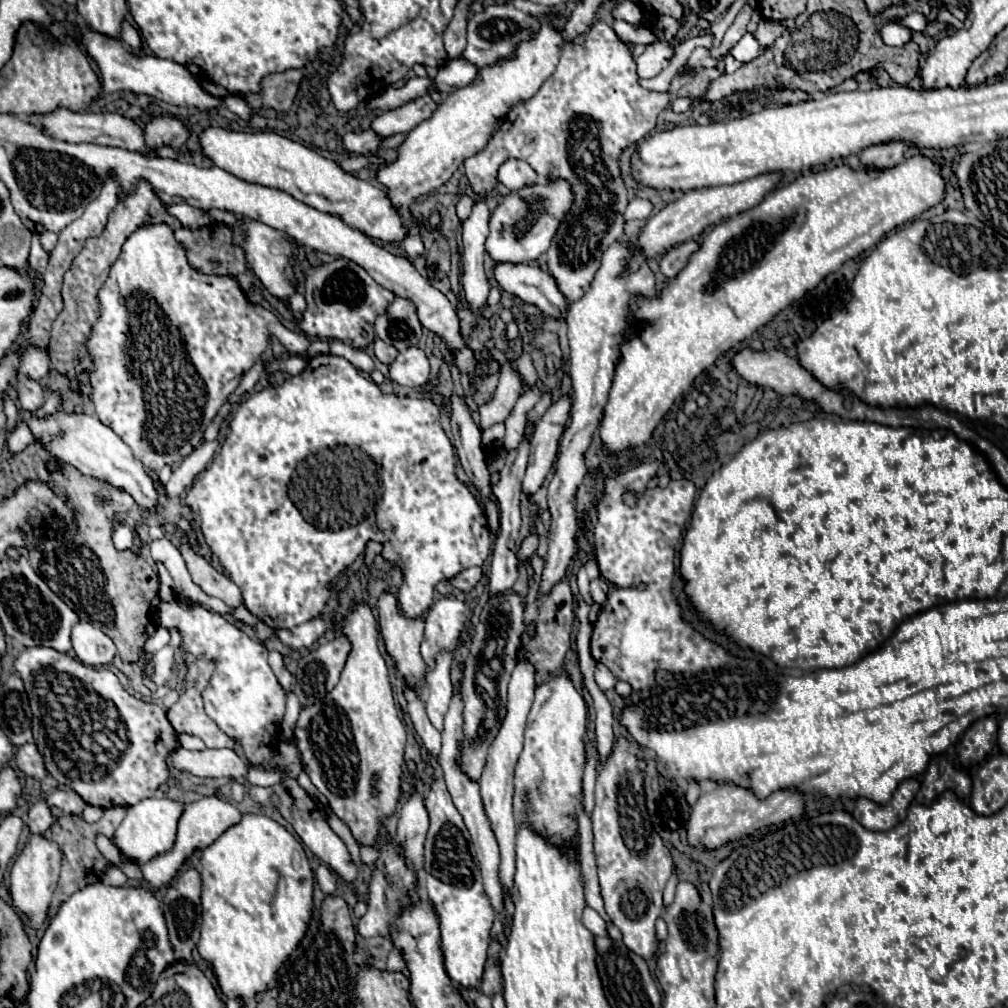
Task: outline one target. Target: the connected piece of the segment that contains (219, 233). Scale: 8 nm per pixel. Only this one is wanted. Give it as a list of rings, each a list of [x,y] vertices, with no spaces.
[[[212,223],[202,229],[178,229],[176,241],[186,249],[188,261],[200,273],[216,275],[240,275],[247,269],[245,254],[232,245],[228,225]]]

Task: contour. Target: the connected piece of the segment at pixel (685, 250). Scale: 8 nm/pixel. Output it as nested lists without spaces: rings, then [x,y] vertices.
[[[684,241],[680,245],[674,245],[672,249],[668,249],[662,257],[660,257],[660,271],[670,279],[674,275],[678,275],[678,271],[688,263],[690,253],[694,253],[698,249],[696,241]]]

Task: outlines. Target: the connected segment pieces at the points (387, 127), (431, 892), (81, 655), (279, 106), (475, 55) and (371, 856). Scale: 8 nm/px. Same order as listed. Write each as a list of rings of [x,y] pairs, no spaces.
[[[424,95],[422,99],[416,99],[414,103],[406,103],[404,107],[398,107],[394,111],[386,111],[386,113],[378,115],[372,121],[372,129],[380,137],[390,137],[396,133],[408,133],[416,125],[420,125],[422,121],[430,119],[436,109],[438,109],[438,103],[432,97]]]
[[[436,769],[434,783],[426,797],[426,809],[430,813],[430,829],[424,851],[424,887],[432,909],[440,923],[440,947],[444,955],[444,969],[448,977],[462,987],[476,987],[482,979],[488,945],[490,945],[490,929],[494,923],[494,907],[490,897],[484,891],[482,875],[478,871],[474,853],[466,839],[466,825],[454,807],[450,793],[446,791],[442,769]]]
[[[78,621],[72,627],[72,647],[76,657],[84,665],[92,667],[108,665],[116,655],[116,645],[112,639],[88,621]]]
[[[290,69],[278,75],[270,75],[262,81],[262,95],[240,95],[254,109],[288,111],[302,83],[302,71]]]
[[[510,1],[508,3],[494,3],[484,7],[480,13],[474,13],[468,19],[468,45],[462,53],[462,59],[476,67],[492,65],[504,57],[510,57],[516,43],[528,39],[534,31],[538,31],[538,21],[530,13],[518,11]]]
[[[362,847],[360,849],[360,855],[362,855],[362,861],[370,867],[370,869],[374,869],[376,867],[376,861],[378,861],[378,857],[380,857],[380,849],[376,849],[376,847]]]

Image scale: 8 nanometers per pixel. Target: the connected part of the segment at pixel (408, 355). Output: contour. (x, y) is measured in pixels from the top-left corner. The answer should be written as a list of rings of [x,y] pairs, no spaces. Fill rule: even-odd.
[[[408,347],[406,351],[398,353],[398,357],[388,365],[390,381],[396,385],[420,387],[428,383],[430,363],[428,355],[420,347]]]

